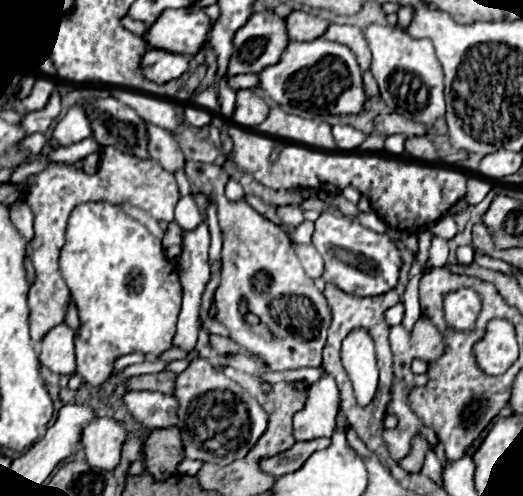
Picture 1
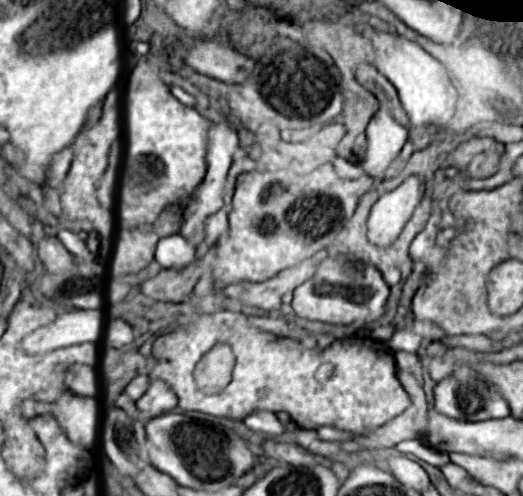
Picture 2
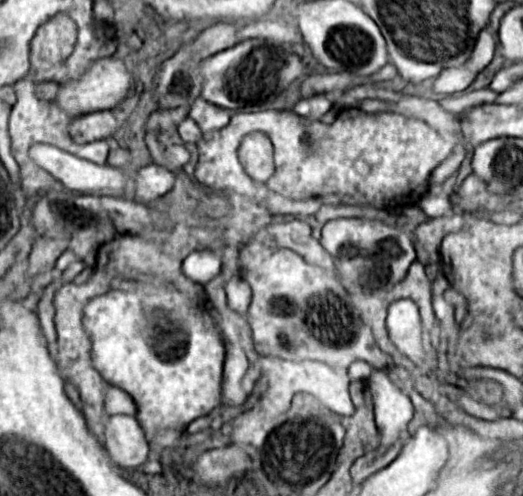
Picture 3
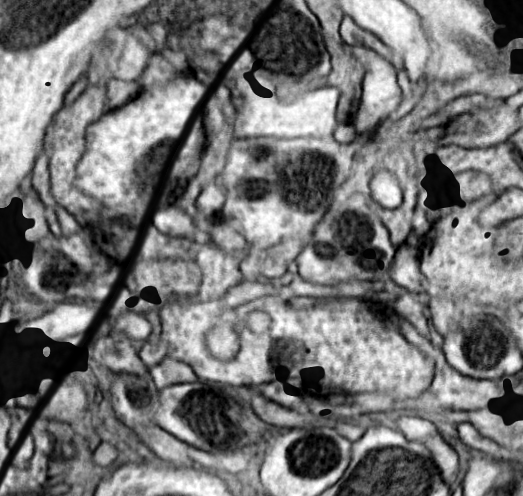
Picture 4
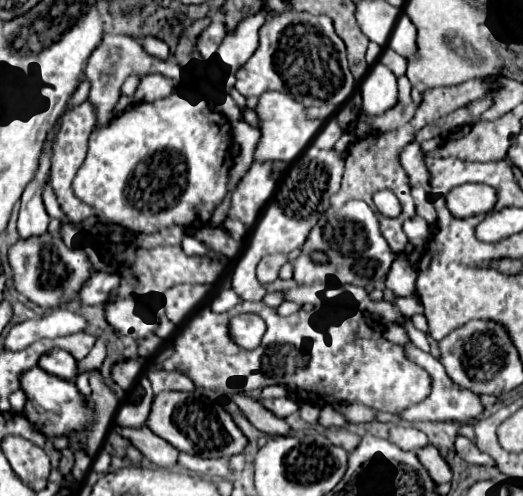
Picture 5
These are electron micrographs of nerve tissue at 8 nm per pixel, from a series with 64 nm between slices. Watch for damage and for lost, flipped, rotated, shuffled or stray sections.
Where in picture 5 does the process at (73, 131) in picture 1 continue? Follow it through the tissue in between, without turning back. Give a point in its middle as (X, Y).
(33, 220)

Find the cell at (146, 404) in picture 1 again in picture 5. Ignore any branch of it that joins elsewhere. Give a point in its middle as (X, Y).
(210, 40)

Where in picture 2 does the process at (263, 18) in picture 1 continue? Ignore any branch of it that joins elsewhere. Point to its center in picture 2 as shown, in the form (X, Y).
(125, 439)

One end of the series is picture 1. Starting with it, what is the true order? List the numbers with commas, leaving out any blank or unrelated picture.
1, 2, 3, 4, 5

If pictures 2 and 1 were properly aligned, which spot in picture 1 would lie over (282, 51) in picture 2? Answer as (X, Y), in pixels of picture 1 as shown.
(185, 446)

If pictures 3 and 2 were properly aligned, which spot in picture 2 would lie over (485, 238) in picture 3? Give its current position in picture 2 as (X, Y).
(457, 318)

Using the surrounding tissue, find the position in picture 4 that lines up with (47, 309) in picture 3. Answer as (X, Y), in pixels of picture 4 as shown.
(41, 177)

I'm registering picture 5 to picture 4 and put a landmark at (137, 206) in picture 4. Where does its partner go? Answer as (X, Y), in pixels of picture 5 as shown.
(135, 211)

